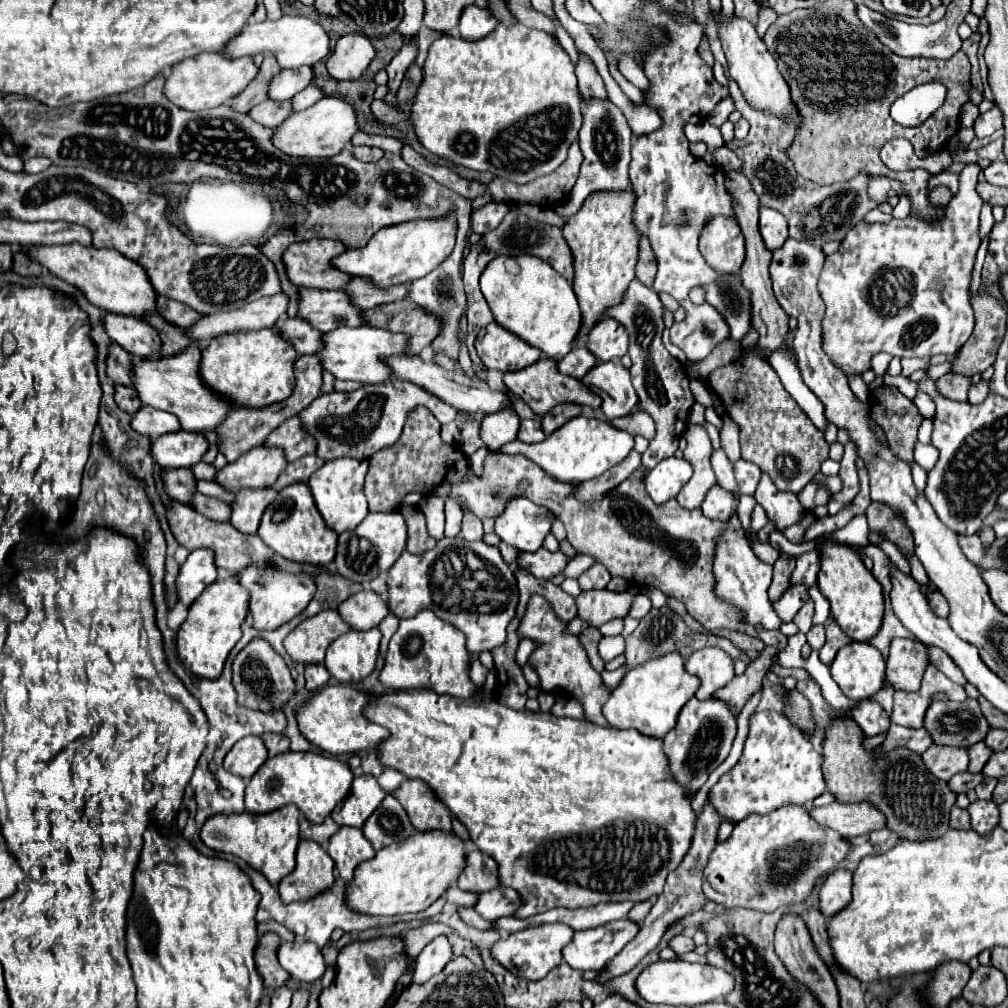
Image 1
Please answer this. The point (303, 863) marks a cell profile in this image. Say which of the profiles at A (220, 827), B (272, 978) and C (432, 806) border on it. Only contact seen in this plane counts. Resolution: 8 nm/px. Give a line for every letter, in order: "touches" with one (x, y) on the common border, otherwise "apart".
A: touches (295, 863)
B: apart
C: apart

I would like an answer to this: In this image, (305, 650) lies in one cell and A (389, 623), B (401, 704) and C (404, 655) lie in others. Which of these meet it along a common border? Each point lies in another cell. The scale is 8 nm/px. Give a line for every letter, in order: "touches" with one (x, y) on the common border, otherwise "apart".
A: apart
B: apart
C: apart

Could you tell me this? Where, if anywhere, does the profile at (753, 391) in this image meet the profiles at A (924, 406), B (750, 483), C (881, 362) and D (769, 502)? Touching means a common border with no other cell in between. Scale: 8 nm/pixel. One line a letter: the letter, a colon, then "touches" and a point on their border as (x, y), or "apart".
A: apart
B: touches (753, 463)
C: apart
D: touches (776, 487)

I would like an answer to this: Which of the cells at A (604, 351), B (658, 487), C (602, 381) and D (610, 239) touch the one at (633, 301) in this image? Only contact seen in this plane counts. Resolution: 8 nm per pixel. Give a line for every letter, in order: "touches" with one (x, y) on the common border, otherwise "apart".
A: touches (623, 327)
B: touches (659, 462)
C: touches (633, 386)
D: touches (623, 297)

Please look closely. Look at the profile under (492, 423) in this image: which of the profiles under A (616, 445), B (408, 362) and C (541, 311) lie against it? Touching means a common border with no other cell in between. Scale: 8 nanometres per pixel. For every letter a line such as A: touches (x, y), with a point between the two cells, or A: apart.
A: touches (507, 444)
B: touches (496, 411)
C: apart

